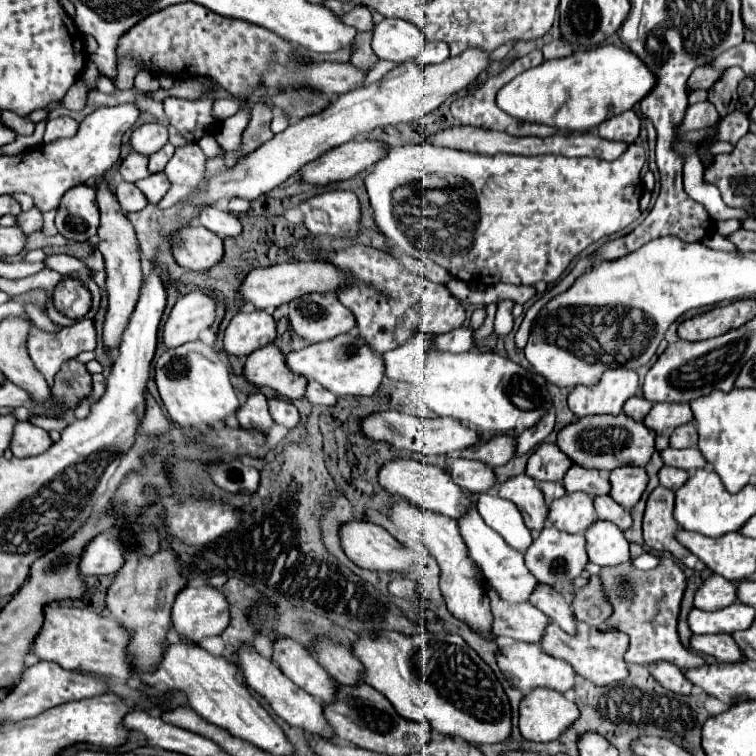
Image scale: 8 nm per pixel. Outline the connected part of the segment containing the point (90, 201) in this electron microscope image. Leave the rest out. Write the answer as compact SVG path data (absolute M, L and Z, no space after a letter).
M81 184L67 190L61 198L55 218L59 234L73 242L85 242L97 234L99 208L95 202L95 188Z

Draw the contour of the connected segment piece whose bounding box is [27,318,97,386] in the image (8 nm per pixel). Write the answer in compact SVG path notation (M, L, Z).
M81 318L73 326L61 328L55 334L31 326L27 349L35 368L45 376L47 384L53 386L53 378L61 370L61 364L85 350L95 350L95 344L97 336L93 322Z

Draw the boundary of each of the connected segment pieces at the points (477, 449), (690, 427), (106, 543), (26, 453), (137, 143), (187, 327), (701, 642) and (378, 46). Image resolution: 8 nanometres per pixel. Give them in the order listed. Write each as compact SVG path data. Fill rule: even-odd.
M495 436L493 440L463 450L459 456L479 460L489 466L503 466L513 458L513 454L515 454L515 440L511 436Z
M693 422L679 426L671 434L671 448L693 448L697 446L697 428Z
M103 532L97 538L93 538L83 552L81 558L81 574L117 574L125 564L125 554L119 540L111 536L111 532Z
M17 422L13 428L11 452L15 458L29 458L43 454L51 444L53 442L49 434L43 428L33 426L31 422Z
M153 122L153 124L143 124L139 126L133 134L131 134L131 146L135 152L139 154L153 154L157 150L161 150L169 140L169 132L165 124Z
M201 290L179 298L163 328L165 346L177 348L197 340L199 334L215 322L215 308L215 300Z
M695 634L691 638L691 646L701 654L715 656L723 664L735 664L745 660L741 648L737 646L731 634L705 634L705 636Z
M383 20L375 24L371 48L381 60L409 62L419 56L423 48L421 30L407 20Z

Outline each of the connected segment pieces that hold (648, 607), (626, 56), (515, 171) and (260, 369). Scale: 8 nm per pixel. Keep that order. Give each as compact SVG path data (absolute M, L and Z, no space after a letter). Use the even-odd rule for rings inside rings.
M661 558L661 564L655 570L635 570L631 562L615 568L603 568L601 580L607 590L607 598L611 598L611 604L615 606L615 614L609 618L609 624L631 638L631 646L627 650L627 664L645 664L653 666L659 660L671 662L679 668L699 668L705 666L705 660L687 650L677 632L677 620L681 610L681 600L687 588L687 578L681 572L681 568L669 560Z
M601 44L591 50L577 50L559 60L545 60L541 66L519 74L499 90L497 106L509 116L525 122L583 132L593 130L607 118L631 110L655 88L655 84L657 76L631 50Z
M411 144L411 146L389 146L387 156L375 164L371 170L367 170L365 186L369 192L371 206L375 210L375 222L385 234L387 240L391 240L401 252L415 256L419 260L433 260L435 264L443 266L453 278L463 280L467 284L479 286L479 288L489 288L499 282L505 284L515 284L515 286L535 286L537 282L555 282L559 276L565 272L569 262L581 254L589 244L601 240L603 236L615 234L623 228L627 228L631 222L635 222L641 216L639 210L639 198L643 194L643 184L641 184L641 168L645 164L645 150L639 144L631 144L627 154L617 158L615 162L603 162L599 158L565 158L565 156L513 156L513 154L473 154L473 152L463 152L463 150L453 150L453 148L443 148L443 146L431 146L431 144Z
M267 344L249 354L243 374L257 388L267 386L289 400L303 398L309 382L309 378L287 370L285 354L275 344Z

